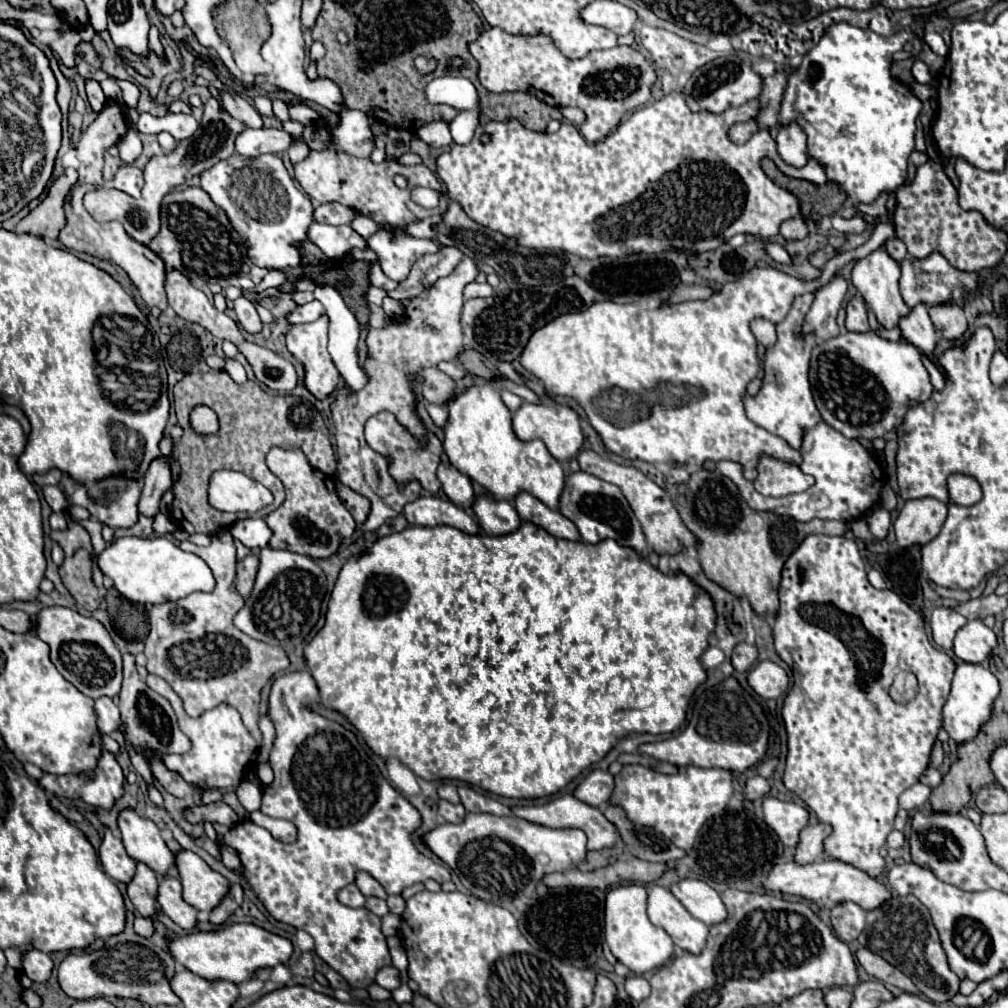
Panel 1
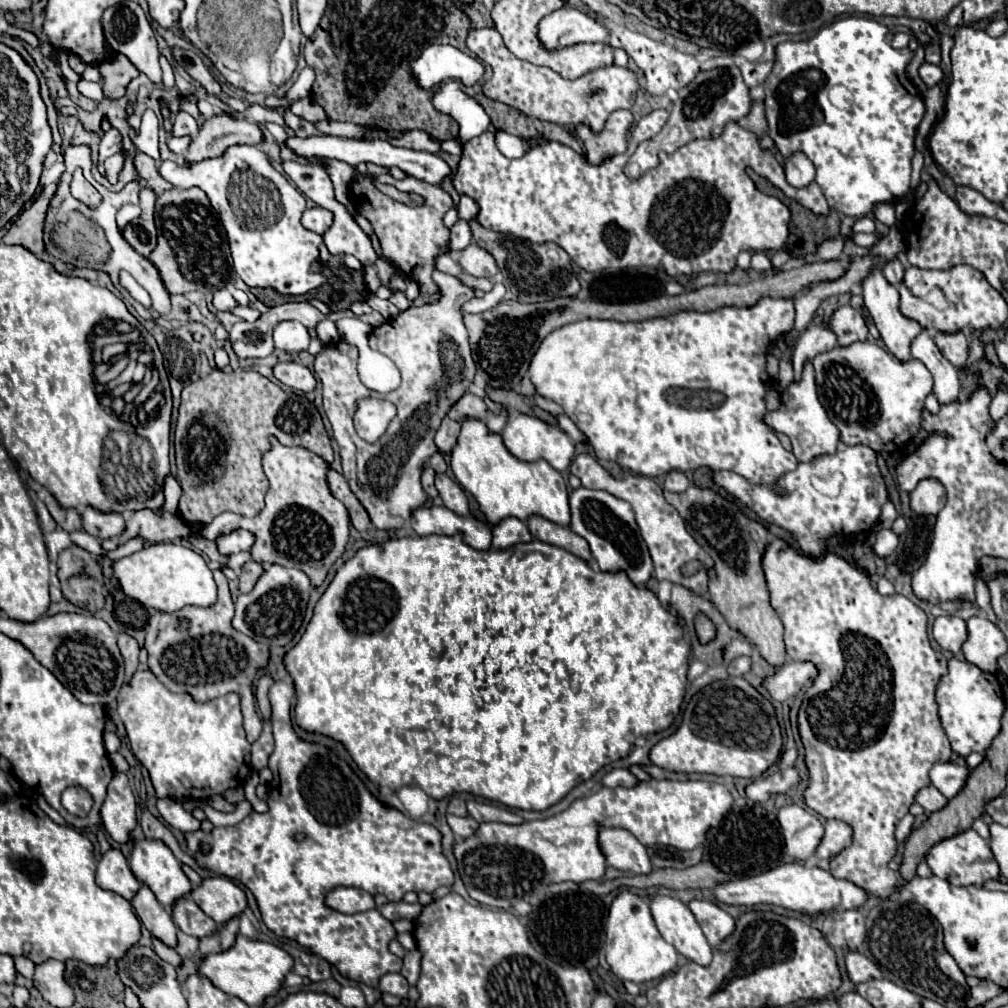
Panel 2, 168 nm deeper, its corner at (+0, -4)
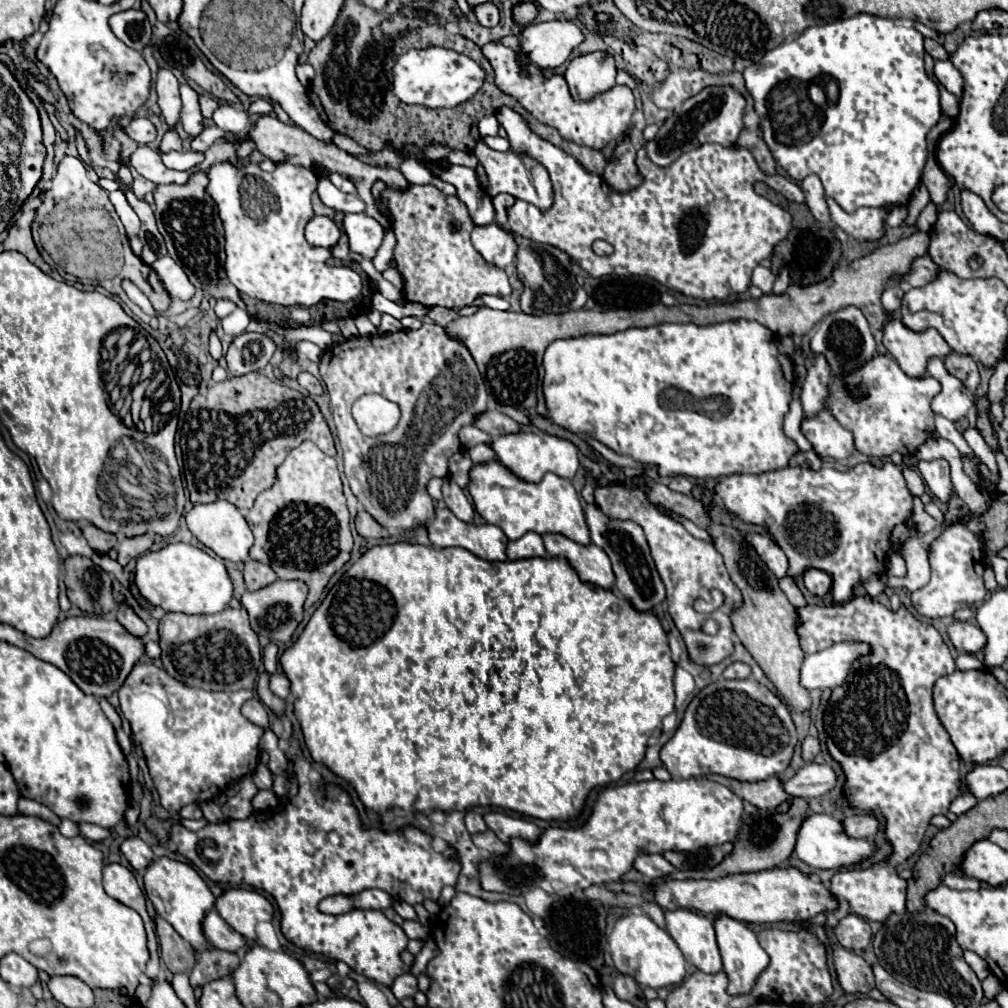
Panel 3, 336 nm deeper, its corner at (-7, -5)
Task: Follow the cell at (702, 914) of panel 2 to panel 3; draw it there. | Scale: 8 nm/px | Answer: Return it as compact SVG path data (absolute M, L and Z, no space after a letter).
M722 915L720 919L714 921L716 925L716 939L718 939L718 947L722 953L722 963L724 963L724 973L728 977L728 987L726 993L728 995L746 995L752 991L758 975L768 967L770 957L768 953L760 947L756 935L748 929L746 923L740 923L736 919L730 919L726 915Z

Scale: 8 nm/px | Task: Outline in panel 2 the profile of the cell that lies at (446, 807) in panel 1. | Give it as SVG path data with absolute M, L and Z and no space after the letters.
M447 814L447 824L451 826L451 830L453 830L455 836L463 836L463 838L471 836L471 834L477 830L477 826L479 826L471 816L457 818L457 816L453 816L453 814Z

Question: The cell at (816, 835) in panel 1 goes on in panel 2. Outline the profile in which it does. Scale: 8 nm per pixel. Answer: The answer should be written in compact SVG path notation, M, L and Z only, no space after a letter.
M827 820L825 834L821 838L821 844L815 850L815 856L817 858L833 858L837 852L841 852L849 844L851 844L851 828L845 822Z

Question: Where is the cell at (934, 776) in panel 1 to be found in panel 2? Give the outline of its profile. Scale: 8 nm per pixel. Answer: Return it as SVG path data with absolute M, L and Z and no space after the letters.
M937 762L929 772L931 786L935 786L947 798L953 798L963 788L967 776L969 776L969 768L951 762Z

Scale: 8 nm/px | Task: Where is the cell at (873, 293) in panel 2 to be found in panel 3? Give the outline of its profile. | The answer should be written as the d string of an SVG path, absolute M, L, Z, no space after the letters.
M898 315L890 317L884 327L884 347L898 361L900 369L910 377L926 377L926 363L930 357L944 359L952 349L936 333L936 329L926 329L924 333L914 333L904 327Z

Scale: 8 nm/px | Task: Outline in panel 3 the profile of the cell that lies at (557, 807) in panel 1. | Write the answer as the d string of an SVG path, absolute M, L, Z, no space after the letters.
M640 855L634 861L634 867L640 873L644 873L650 881L662 879L662 877L668 877L670 873L674 873L674 865L670 861L666 861L662 855Z

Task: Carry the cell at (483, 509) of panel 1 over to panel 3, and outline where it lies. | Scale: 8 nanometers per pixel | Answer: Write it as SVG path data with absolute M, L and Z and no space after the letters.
M526 533L522 539L518 541L510 541L508 543L508 559L510 561L518 561L524 557L548 557L544 543L540 541L542 537L538 533Z

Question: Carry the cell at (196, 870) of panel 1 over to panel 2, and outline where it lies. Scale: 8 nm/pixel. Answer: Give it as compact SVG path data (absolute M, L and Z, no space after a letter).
M223 876L203 878L203 882L189 894L191 900L217 924L231 920L245 910L245 892Z

